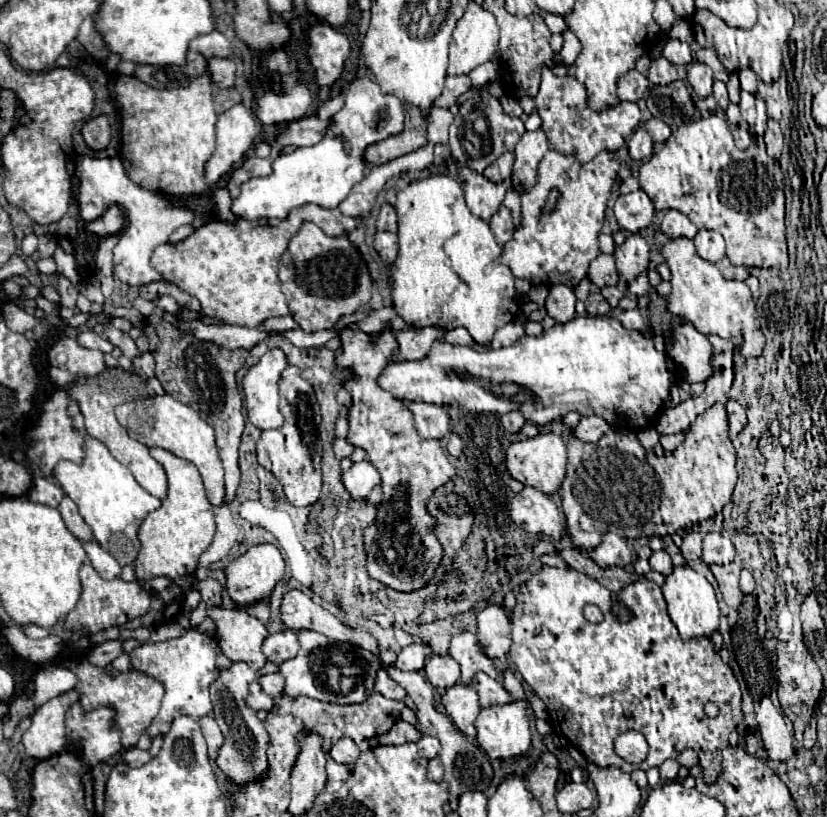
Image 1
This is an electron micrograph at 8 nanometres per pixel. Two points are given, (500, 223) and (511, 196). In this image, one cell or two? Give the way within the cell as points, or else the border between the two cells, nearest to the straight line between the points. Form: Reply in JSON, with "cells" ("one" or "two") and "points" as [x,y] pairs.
{"cells":"two","points":[[503,205],[505,205],[505,207],[507,207],[507,209],[511,211],[514,225],[517,228]]}

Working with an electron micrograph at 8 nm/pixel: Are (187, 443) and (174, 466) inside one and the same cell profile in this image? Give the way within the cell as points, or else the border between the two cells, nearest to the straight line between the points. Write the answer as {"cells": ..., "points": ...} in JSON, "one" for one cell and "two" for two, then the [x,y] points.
{"cells":"two","points":[[149,448],[165,449],[170,451],[170,453],[174,453],[176,457],[186,459],[186,461],[196,465],[202,476],[208,501],[214,507]]}

